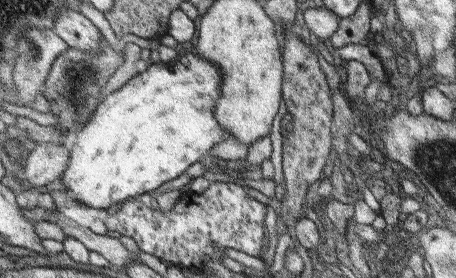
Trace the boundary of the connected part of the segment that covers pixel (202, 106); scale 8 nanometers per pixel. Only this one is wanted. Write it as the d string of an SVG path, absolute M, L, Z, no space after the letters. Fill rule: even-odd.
M179 54L173 62L167 63L152 60L145 71L107 94L91 112L89 122L75 131L77 138L69 149L69 162L61 172L61 183L75 195L77 204L111 211L127 197L149 192L181 176L213 144L227 137L217 119L213 119L213 104L221 93L218 68L197 55Z

